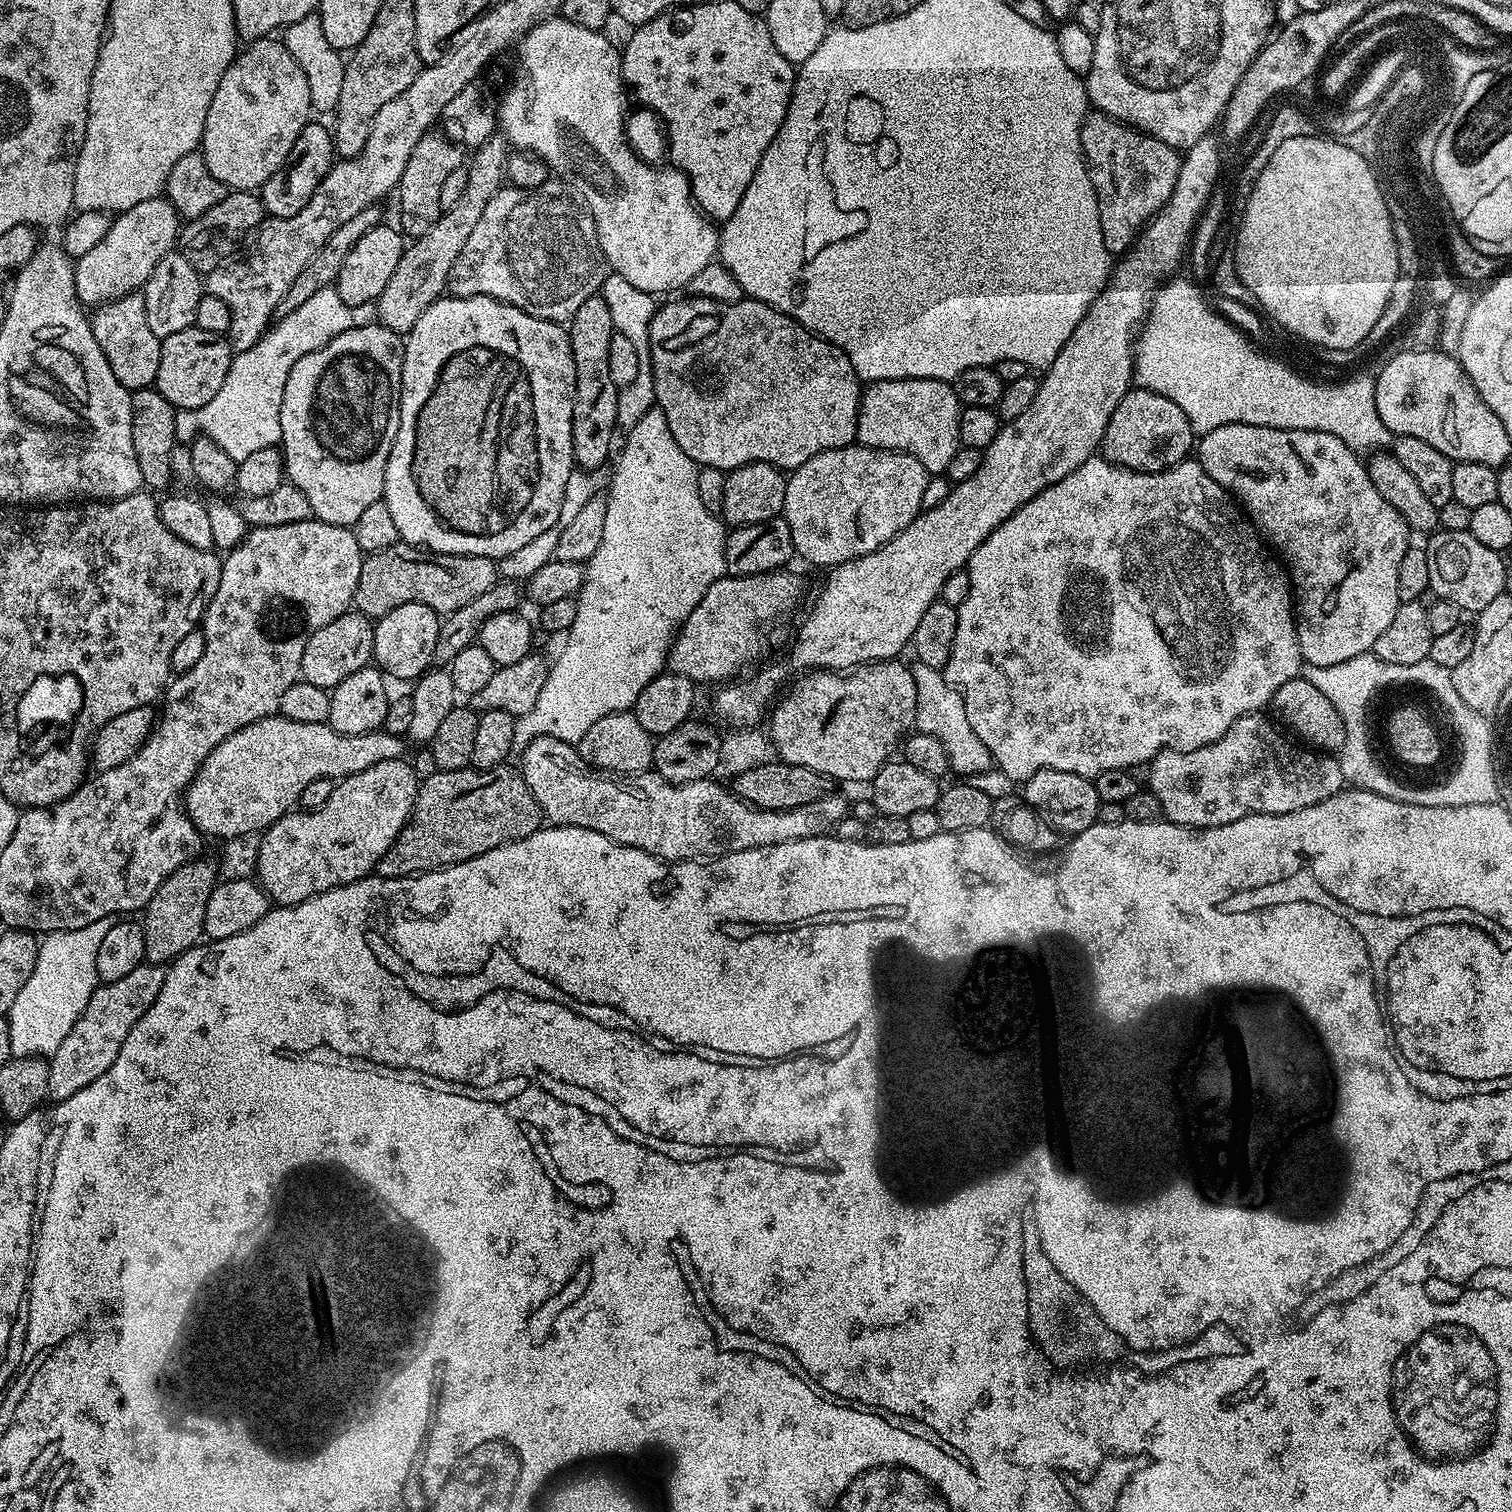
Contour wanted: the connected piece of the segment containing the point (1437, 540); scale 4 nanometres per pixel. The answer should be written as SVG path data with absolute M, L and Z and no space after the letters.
M1436 530L1427 537L1426 551L1430 562L1431 595L1437 600L1454 602L1461 613L1479 614L1494 598L1505 595L1504 570L1505 557L1499 552L1490 550L1490 546L1482 546L1478 538L1466 532L1446 532Z

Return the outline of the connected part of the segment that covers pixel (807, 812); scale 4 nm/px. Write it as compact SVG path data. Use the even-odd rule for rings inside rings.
M549 736L534 738L534 742L530 742L530 746L526 746L526 750L519 753L518 760L520 760L518 771L524 777L526 786L530 786L545 821L556 826L585 828L598 834L606 834L606 838L614 842L637 848L665 862L686 860L700 862L705 858L725 856L747 848L822 836L831 833L834 825L850 812L847 802L842 797L836 796L837 794L829 794L821 800L798 806L796 809L756 808L740 799L731 787L723 788L722 785L715 784L715 779L671 784L652 770L639 773L635 777L635 792L632 788L623 788L616 781L619 779L593 768L584 761L573 745Z

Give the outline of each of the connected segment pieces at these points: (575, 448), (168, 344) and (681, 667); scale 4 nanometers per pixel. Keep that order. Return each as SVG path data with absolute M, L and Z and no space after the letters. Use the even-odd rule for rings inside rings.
M603 295L586 298L573 314L566 331L576 375L576 393L572 399L572 454L581 469L596 470L608 458L616 415L620 412L618 389L614 378L610 378L610 338L614 329L610 306L606 306Z
M195 326L178 330L178 334L170 334L160 341L158 374L154 387L173 408L193 412L195 408L206 406L206 402L210 402L210 398L218 394L226 379L226 370L230 370L233 355L224 336L210 334L210 330Z
M792 570L763 572L753 576L725 574L706 594L702 602L686 618L668 649L667 671L690 678L696 685L731 681L747 664L752 664L764 648L764 636L760 631L775 616L788 612L800 600L804 584Z

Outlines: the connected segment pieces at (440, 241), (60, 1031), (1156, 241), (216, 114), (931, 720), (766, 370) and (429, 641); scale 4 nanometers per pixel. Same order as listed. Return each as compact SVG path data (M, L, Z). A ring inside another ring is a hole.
M500 134L492 136L481 148L471 153L466 164L468 181L462 198L458 198L450 210L441 212L438 222L434 222L426 234L415 237L405 247L390 282L386 282L386 290L382 290L380 297L374 301L379 323L384 327L397 334L411 332L424 311L445 295L452 267L454 262L458 262L458 254L462 254L462 246L466 246L466 238L470 238L490 198L494 198L494 194L505 183L504 167L509 155L510 145Z
M107 916L78 930L47 933L39 941L34 974L30 974L30 979L26 986L22 986L18 998L14 998L14 1006L10 1006L6 1017L10 1026L10 1050L13 1057L51 1057L58 1046L62 1046L62 1038L66 1038L66 1034L74 1030L74 1022L78 1022L82 1010L86 1010L86 1002L90 1002L98 986L98 942L102 942L102 937L110 931L113 922L113 917Z
M1205 138L1194 142L1194 146L1183 153L1174 194L1170 194L1168 203L1163 204L1159 212L1144 225L1142 231L1137 235L1135 244L1115 261L1112 275L1108 283L1104 285L1104 290L1098 294L1098 298L1089 306L1088 313L1082 318L1082 322L1076 327L1074 334L1070 334L1070 338L1066 342L1064 349L1058 354L1056 362L1047 368L1046 376L1048 376L1048 380L1046 378L1040 380L1038 394L1034 394L1034 402L1026 409L1026 414L1018 414L1016 420L1007 421L1006 426L1001 427L1000 436L994 438L994 442L989 448L983 449L984 461L982 466L978 466L978 474L966 482L957 483L937 508L921 511L920 515L914 518L914 522L910 526L906 526L904 532L900 532L895 540L886 542L878 550L874 550L872 555L860 556L857 560L850 561L849 564L837 564L835 568L831 569L830 576L832 576L832 580L825 582L824 596L818 597L816 600L816 612L810 613L808 620L801 622L800 637L792 644L792 664L794 667L804 668L800 670L856 670L865 662L893 659L897 654L900 654L896 652L906 648L906 638L911 637L912 629L918 626L918 618L921 612L926 610L928 604L933 604L938 599L938 589L942 586L942 582L946 578L950 578L952 572L961 571L962 566L967 565L968 558L974 554L974 550L978 546L982 546L982 542L991 534L993 527L1006 522L1006 518L1014 515L1016 509L1021 508L1025 500L1034 498L1042 490L1046 490L1049 484L1062 482L1062 478L1066 474L1078 470L1078 466L1082 466L1082 462L1086 462L1091 456L1097 455L1098 446L1104 437L1104 428L1110 426L1110 414L1114 410L1118 410L1118 402L1122 402L1124 395L1130 391L1130 373L1134 368L1134 345L1137 343L1138 333L1145 322L1146 310L1152 305L1153 293L1160 288L1162 282L1177 275L1176 260L1182 259L1183 261L1185 259L1186 238L1192 236L1194 222L1199 219L1202 206L1209 199L1210 190L1217 187L1217 184L1215 184L1216 144L1212 141L1212 138Z
M261 38L251 41L245 48L248 49L245 52L243 49L228 67L226 74L222 74L218 90L214 90L214 102L210 102L204 136L199 147L206 166L210 166L210 172L224 184L225 189L238 192L263 188L264 183L284 165L294 142L298 142L298 134L302 134L314 112L310 102L309 83L283 39Z
M917 663L912 668L912 673L914 674L914 686L918 692L915 727L919 731L938 738L938 742L942 742L942 746L946 748L946 754L948 755L949 769L953 773L957 772L960 775L957 777L971 778L983 772L991 771L994 768L992 755L990 750L986 750L986 746L982 746L982 742L978 742L978 734L974 734L974 730L970 730L970 718L966 718L964 697L960 695L959 688L949 684L948 679L944 677L943 671L939 668L931 668L925 664Z
M697 296L695 298L687 298L688 300L676 300L680 298L672 298L669 304L664 304L655 309L652 314L652 321L648 323L648 356L652 360L652 388L656 391L655 403L662 410L662 414L666 414L666 423L670 426L670 434L674 434L674 442L678 442L678 446L682 446L682 450L686 450L686 454L698 466L706 468L720 468L726 474L741 468L747 464L754 462L766 462L767 464L774 465L775 468L781 470L791 470L802 466L802 462L806 462L810 458L814 458L814 454L825 452L826 450L834 450L835 448L846 448L856 444L856 427L858 426L858 410L860 409L860 393L862 391L862 381L856 375L854 366L850 362L847 354L838 346L834 346L830 341L824 340L821 336L817 336L815 332L808 331L807 328L791 320L786 314L775 312L768 304L759 304L756 300L742 299L737 304L723 304L717 300L707 300L705 296Z
M407 604L390 610L375 621L372 630L372 660L385 677L415 682L429 671L436 654L441 617L430 606Z

